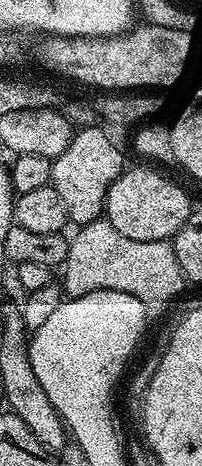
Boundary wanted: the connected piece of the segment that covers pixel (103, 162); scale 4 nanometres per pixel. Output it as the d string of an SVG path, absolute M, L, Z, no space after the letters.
M93 124L83 125L75 129L74 138L50 163L50 185L60 192L60 200L64 200L67 219L81 228L89 222L97 222L103 217L106 209L108 188L121 176L124 169L122 150L101 130Z

